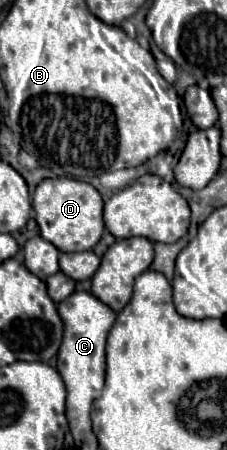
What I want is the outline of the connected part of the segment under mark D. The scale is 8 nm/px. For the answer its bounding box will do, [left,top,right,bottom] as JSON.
[33,178,105,252]

